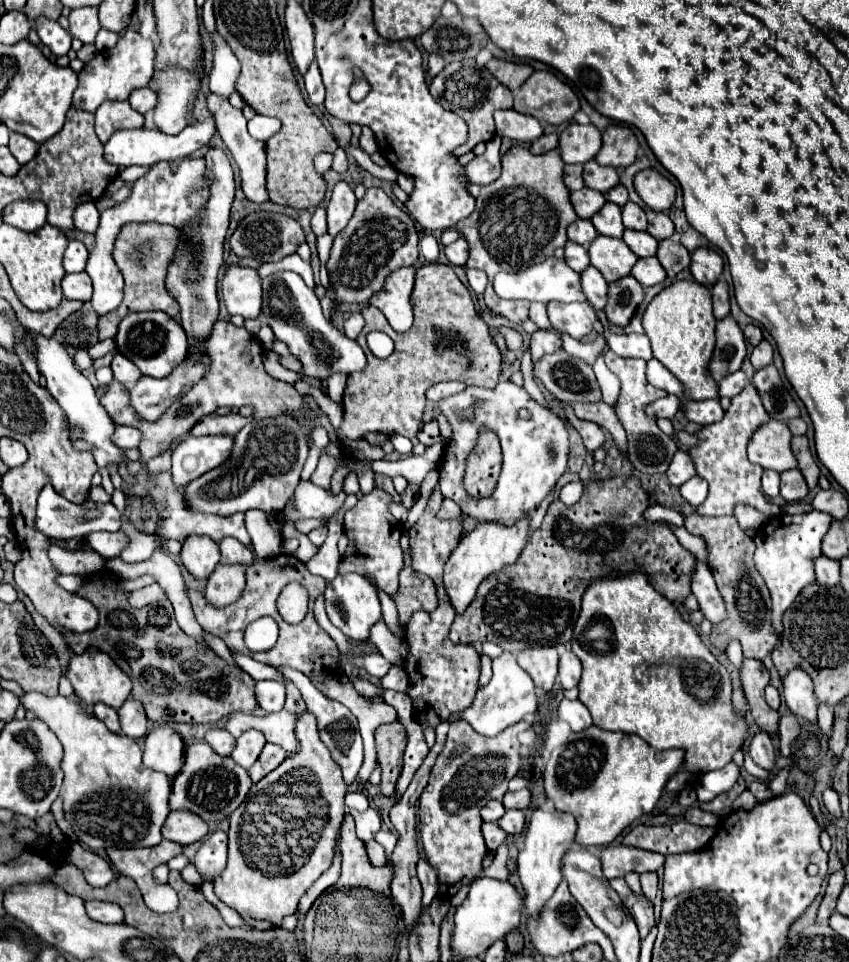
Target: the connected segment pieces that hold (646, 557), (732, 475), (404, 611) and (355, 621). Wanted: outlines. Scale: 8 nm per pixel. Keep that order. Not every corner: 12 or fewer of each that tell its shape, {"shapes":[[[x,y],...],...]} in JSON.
{"shapes":[[[626,475],[554,501],[480,583],[454,643],[566,643],[588,579],[644,571],[672,603],[694,555]],[[752,383],[688,455],[710,491],[700,515],[752,505],[780,513],[760,487],[748,439],[768,423]],[[404,553],[400,589],[394,595],[400,625],[416,611],[434,611],[436,593],[422,579]],[[362,575],[328,583],[326,613],[348,639],[366,641],[382,617]]]}

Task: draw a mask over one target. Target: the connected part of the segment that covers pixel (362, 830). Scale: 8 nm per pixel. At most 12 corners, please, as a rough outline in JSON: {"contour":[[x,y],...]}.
{"contour":[[376,809],[350,811],[356,835],[368,843],[380,831]]}

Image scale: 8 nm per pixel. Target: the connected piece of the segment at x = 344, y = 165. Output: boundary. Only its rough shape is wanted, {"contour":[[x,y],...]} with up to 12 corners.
{"contour":[[342,147],[334,151],[332,169],[344,173],[348,169],[348,159]]}

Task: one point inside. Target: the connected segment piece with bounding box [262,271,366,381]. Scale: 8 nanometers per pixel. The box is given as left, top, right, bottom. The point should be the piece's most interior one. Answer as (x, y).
(292, 310)

